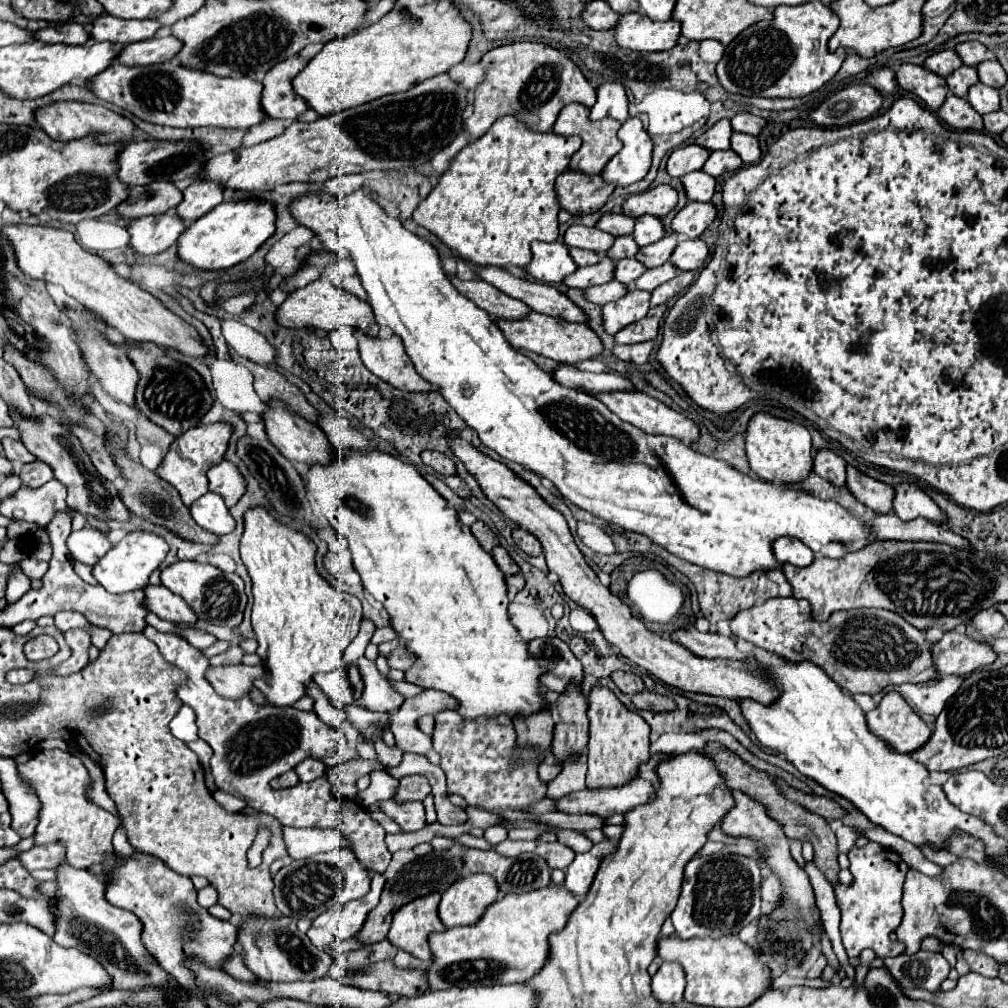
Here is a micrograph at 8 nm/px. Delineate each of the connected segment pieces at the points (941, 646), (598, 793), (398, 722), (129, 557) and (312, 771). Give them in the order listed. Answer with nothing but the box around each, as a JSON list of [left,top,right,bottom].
[[931,631,997,679],[557,777,655,817],[391,689,457,753],[93,531,169,593],[295,757,325,781]]

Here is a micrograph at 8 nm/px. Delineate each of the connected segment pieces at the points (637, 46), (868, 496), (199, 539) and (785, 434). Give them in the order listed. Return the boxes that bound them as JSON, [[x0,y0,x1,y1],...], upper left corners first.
[[615,13,679,51],[847,467,893,513],[113,451,219,545],[745,411,813,483]]

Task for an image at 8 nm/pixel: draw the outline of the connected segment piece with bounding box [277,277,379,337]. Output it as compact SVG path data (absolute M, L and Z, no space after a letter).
M325 277L315 279L309 285L289 293L285 303L279 307L277 321L285 327L295 327L295 329L317 327L317 329L325 329L325 331L333 331L339 325L349 325L349 327L357 327L357 329L365 331L365 335L373 335L373 337L379 331L379 325L375 323L375 317L373 317L373 307L367 301L355 297L353 293L331 285Z

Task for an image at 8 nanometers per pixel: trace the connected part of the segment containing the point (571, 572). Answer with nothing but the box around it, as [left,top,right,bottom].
[447,431,777,703]

